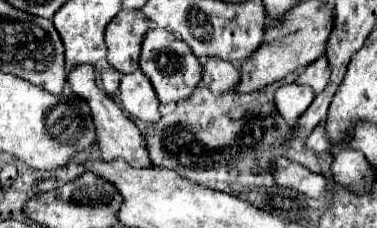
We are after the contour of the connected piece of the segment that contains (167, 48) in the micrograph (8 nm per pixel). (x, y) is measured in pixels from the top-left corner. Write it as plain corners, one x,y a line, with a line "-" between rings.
152,28
150,32
146,32
142,42
140,70
150,78
162,104
182,102
190,98
198,82
202,80
202,62
194,56
194,52
190,52
190,48
180,38
162,28

